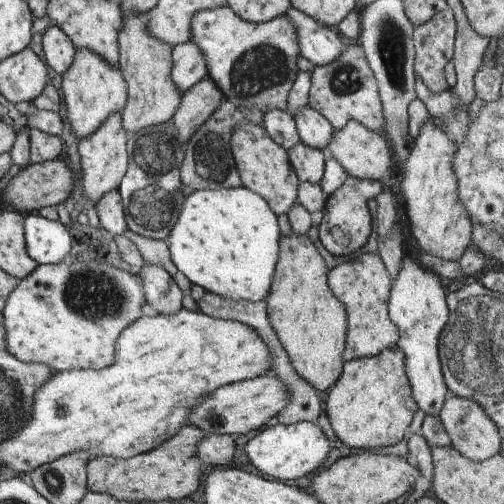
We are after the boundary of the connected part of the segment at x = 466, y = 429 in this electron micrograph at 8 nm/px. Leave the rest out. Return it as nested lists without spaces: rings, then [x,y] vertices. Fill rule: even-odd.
[[[449,393],[438,417],[451,438],[451,446],[456,448],[462,456],[466,456],[474,462],[482,462],[501,452],[502,431],[484,412],[484,408],[474,400],[460,398]]]

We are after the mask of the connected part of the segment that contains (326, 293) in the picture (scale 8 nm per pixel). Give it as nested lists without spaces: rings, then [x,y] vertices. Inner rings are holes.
[[[284,235],[280,240],[280,260],[271,290],[265,298],[268,320],[288,354],[294,370],[315,390],[328,390],[340,378],[345,360],[346,306],[328,288],[324,258],[308,235]]]

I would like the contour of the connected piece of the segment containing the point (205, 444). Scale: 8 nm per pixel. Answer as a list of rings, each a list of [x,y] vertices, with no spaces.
[[[217,435],[202,438],[199,444],[199,458],[204,467],[223,467],[233,463],[234,445],[232,438],[227,435]]]

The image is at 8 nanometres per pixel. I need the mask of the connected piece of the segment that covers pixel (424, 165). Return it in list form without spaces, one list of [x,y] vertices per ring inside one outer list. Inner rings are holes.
[[[427,120],[410,145],[404,162],[400,194],[404,196],[410,234],[420,250],[442,260],[459,260],[467,250],[473,235],[473,225],[466,206],[458,200],[458,178],[454,172],[457,142],[440,125]]]

